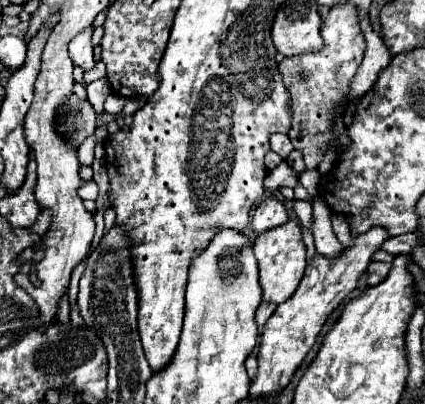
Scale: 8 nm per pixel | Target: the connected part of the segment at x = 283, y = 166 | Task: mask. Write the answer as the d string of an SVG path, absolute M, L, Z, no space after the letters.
M281 161L275 169L267 171L267 177L265 177L263 185L265 185L267 193L275 193L281 187L295 187L297 185L297 175L285 161Z

